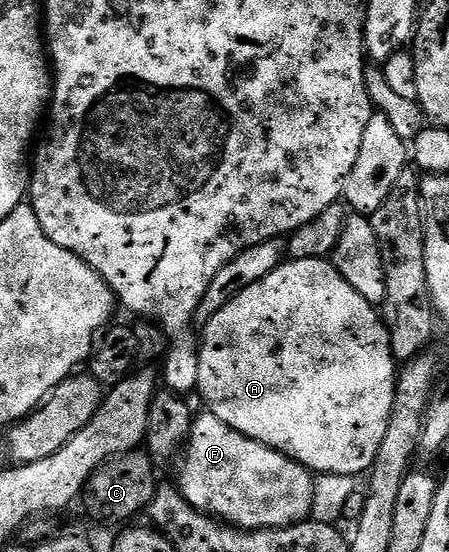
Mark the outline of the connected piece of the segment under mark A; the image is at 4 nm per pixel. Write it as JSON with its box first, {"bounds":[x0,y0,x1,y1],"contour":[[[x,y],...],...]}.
{"bounds":[198,259,397,476],"contour":[[[288,259],[280,264],[273,274],[261,278],[261,282],[253,282],[241,294],[231,297],[211,320],[206,321],[207,333],[201,336],[199,346],[199,387],[198,395],[203,395],[206,411],[212,412],[225,426],[233,426],[241,434],[283,453],[291,460],[302,464],[308,472],[319,476],[354,476],[370,473],[373,462],[377,458],[377,450],[381,450],[381,442],[385,442],[385,430],[389,430],[389,418],[395,401],[395,381],[397,379],[397,361],[391,353],[391,333],[376,305],[370,304],[341,274],[334,263],[321,260]]]}

